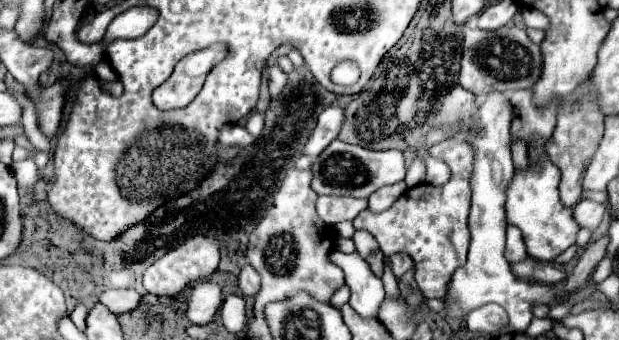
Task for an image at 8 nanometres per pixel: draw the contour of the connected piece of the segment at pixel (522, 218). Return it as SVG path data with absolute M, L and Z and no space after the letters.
M544 159L542 165L530 165L524 173L516 173L506 191L506 221L522 231L528 255L540 261L554 261L564 249L574 245L580 229L572 219L572 207L562 207L558 199L558 181L560 171Z

